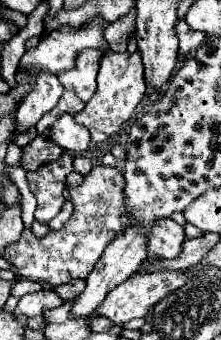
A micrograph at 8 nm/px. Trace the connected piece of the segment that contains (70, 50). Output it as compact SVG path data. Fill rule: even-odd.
M95 23L91 31L55 31L55 35L47 35L41 39L39 47L25 51L23 67L39 67L51 73L59 73L75 65L75 57L81 49L97 49L105 47L109 51L107 41L103 37L107 23Z

